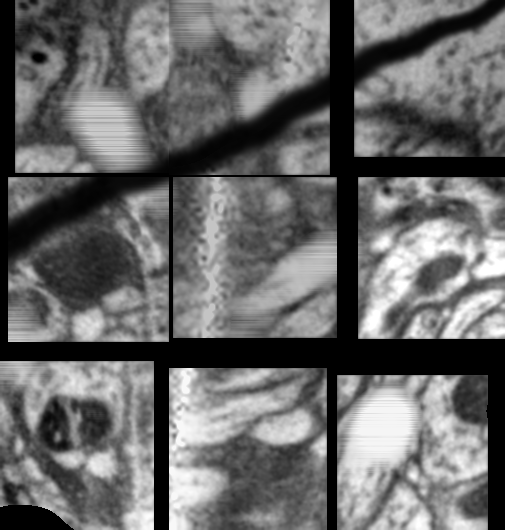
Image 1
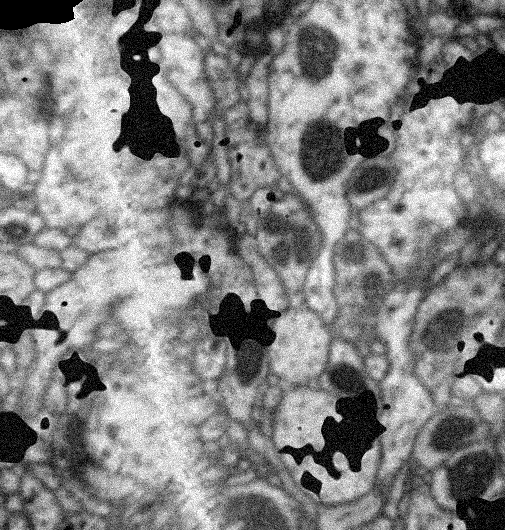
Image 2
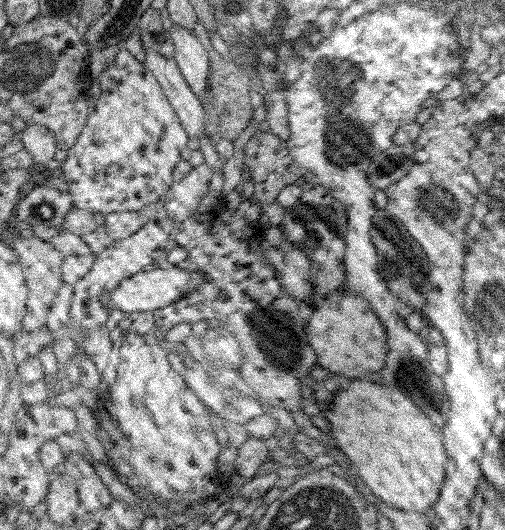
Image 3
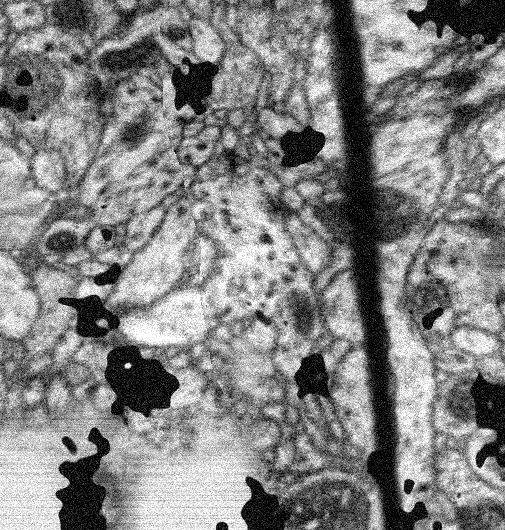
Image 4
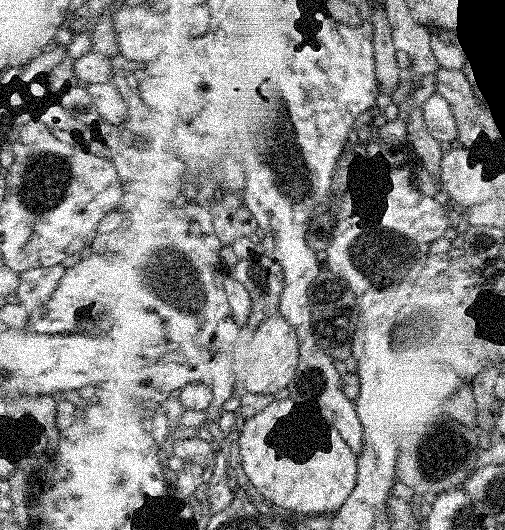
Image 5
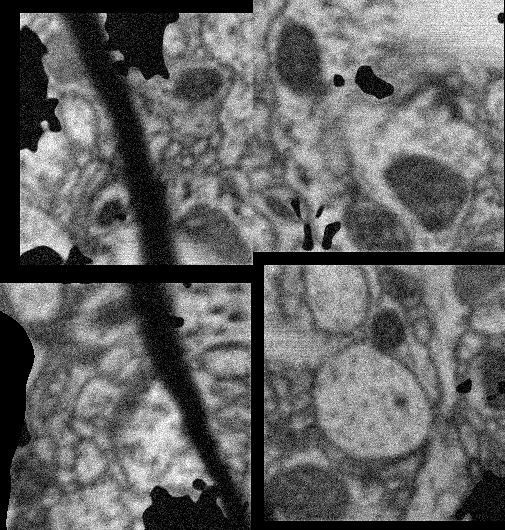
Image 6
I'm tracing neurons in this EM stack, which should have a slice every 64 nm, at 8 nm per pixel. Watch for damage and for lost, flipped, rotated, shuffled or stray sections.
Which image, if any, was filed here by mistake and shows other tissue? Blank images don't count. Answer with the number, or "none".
1

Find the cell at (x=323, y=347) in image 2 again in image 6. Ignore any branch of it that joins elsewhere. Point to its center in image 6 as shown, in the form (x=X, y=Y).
(x=341, y=297)

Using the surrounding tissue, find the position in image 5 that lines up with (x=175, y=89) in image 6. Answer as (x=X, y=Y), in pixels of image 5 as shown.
(x=115, y=146)

